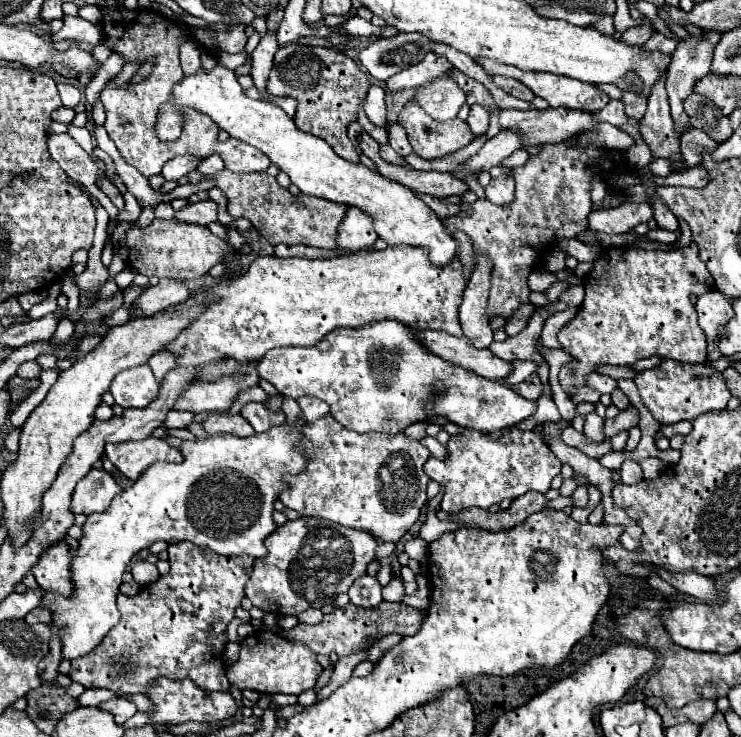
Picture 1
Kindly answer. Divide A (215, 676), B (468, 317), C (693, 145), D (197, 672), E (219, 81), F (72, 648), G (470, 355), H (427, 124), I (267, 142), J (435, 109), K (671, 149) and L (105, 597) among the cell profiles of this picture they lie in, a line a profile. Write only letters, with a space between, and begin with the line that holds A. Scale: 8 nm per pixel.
A D
B
C
E I
F L
G
H
J
K

